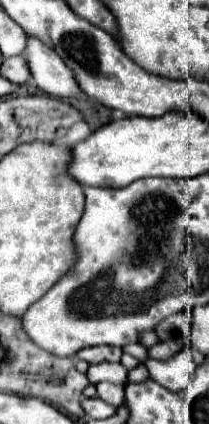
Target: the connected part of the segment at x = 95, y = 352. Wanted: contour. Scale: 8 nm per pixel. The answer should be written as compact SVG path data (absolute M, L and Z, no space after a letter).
M86 347L76 353L78 359L88 363L104 363L104 361L120 361L122 349L120 347Z

